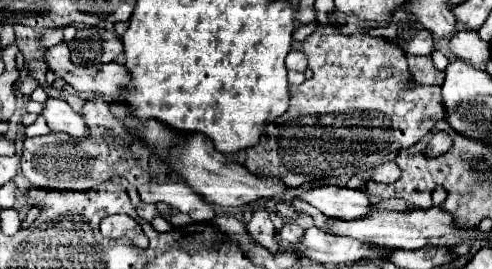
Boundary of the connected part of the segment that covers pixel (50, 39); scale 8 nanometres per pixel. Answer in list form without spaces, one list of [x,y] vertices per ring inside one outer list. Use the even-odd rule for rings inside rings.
[[[63,28],[46,30],[39,38],[40,43],[42,43],[42,46],[46,48],[53,47],[54,45],[57,45],[58,43],[62,42],[62,33]]]

